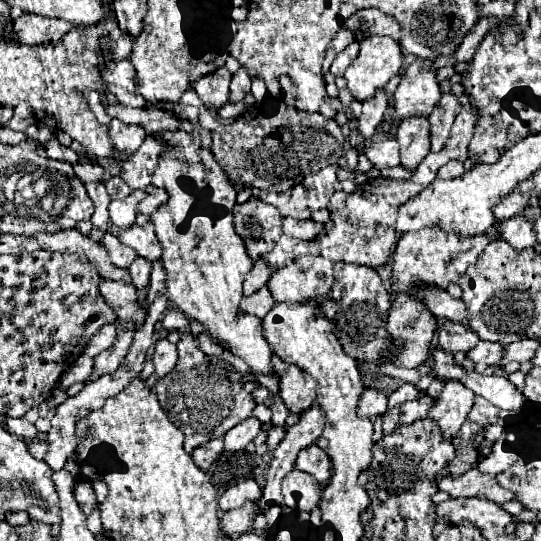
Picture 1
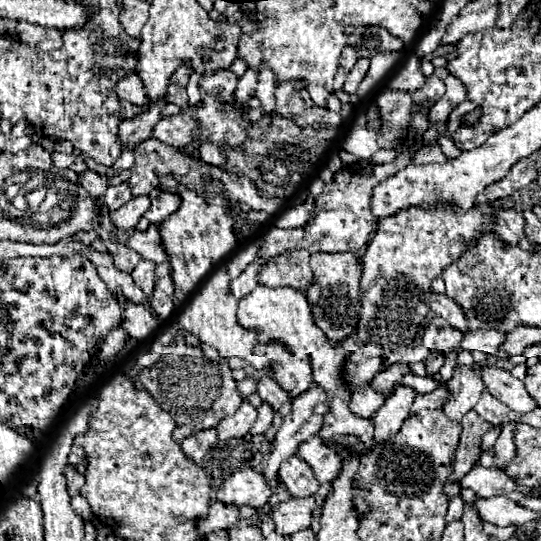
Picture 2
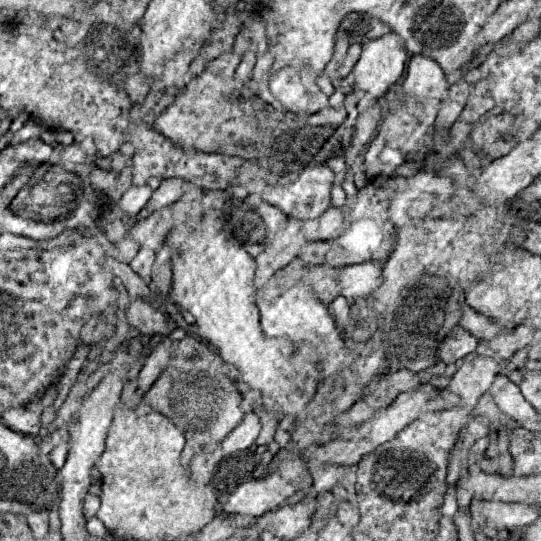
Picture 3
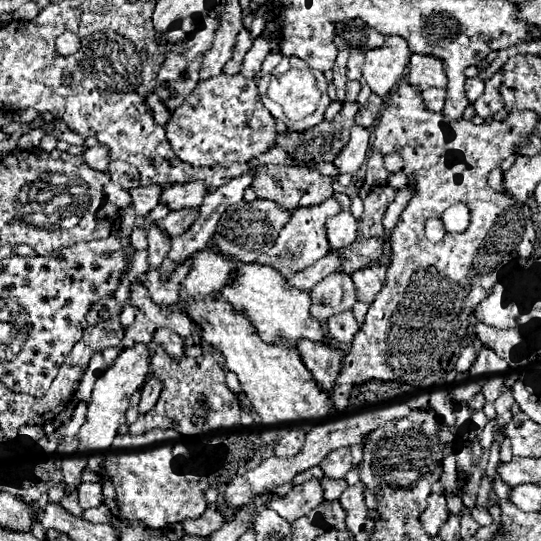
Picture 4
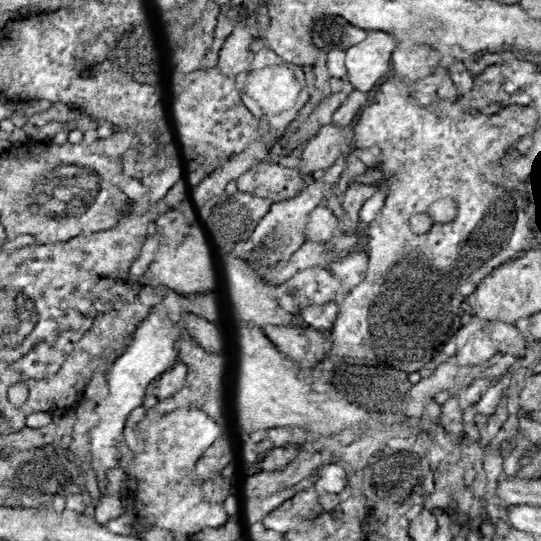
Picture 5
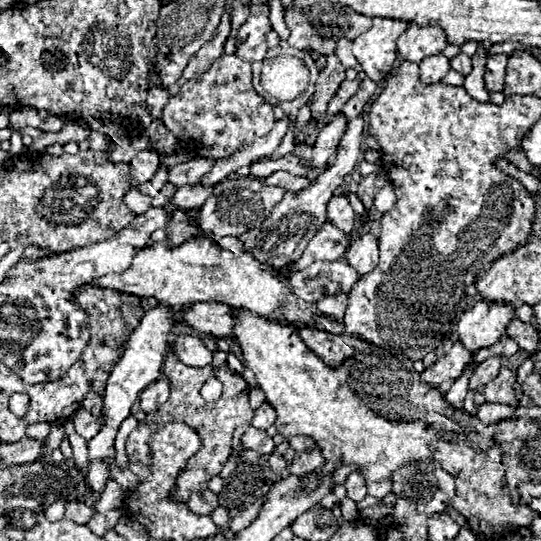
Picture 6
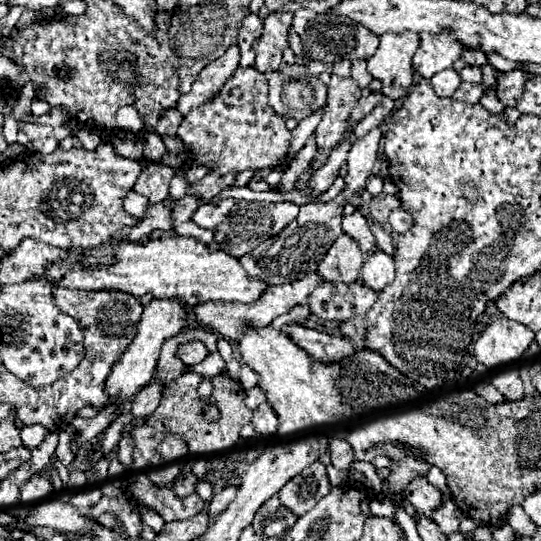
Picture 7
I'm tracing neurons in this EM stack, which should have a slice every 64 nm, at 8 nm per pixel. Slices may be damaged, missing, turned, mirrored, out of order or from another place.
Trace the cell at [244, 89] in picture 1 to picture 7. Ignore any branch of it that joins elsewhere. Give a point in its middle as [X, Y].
[276, 28]

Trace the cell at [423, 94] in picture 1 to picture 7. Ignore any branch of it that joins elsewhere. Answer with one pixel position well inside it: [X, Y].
[437, 53]

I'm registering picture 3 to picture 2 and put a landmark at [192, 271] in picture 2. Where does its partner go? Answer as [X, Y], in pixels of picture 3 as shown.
[188, 260]

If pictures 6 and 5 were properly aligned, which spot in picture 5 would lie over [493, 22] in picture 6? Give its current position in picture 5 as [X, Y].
[491, 32]

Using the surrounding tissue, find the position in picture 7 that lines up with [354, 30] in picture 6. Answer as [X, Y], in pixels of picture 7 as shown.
[365, 47]

